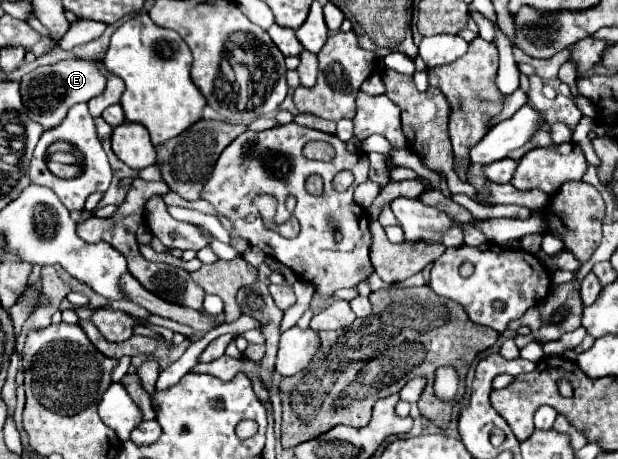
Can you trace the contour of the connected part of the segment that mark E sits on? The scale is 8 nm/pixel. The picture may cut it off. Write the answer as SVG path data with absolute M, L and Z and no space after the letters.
M61 60L57 64L39 66L21 78L21 98L31 120L39 122L45 130L57 126L73 104L89 102L105 90L107 78L99 70L97 60Z

